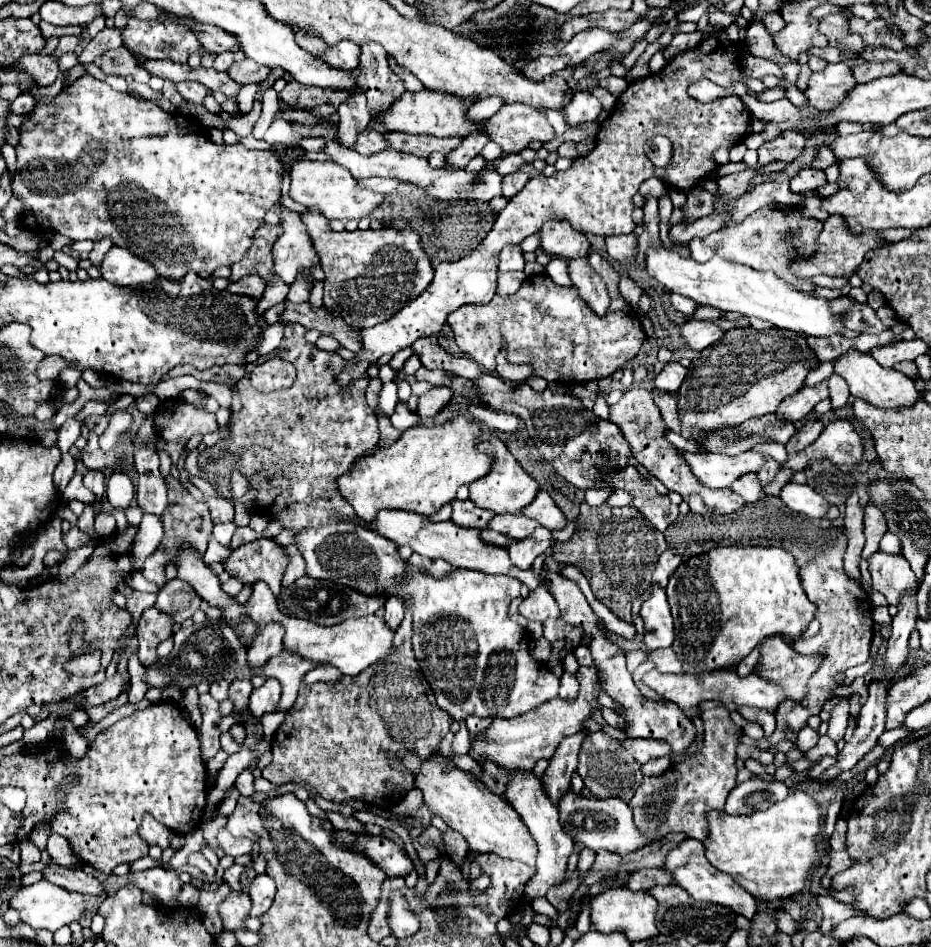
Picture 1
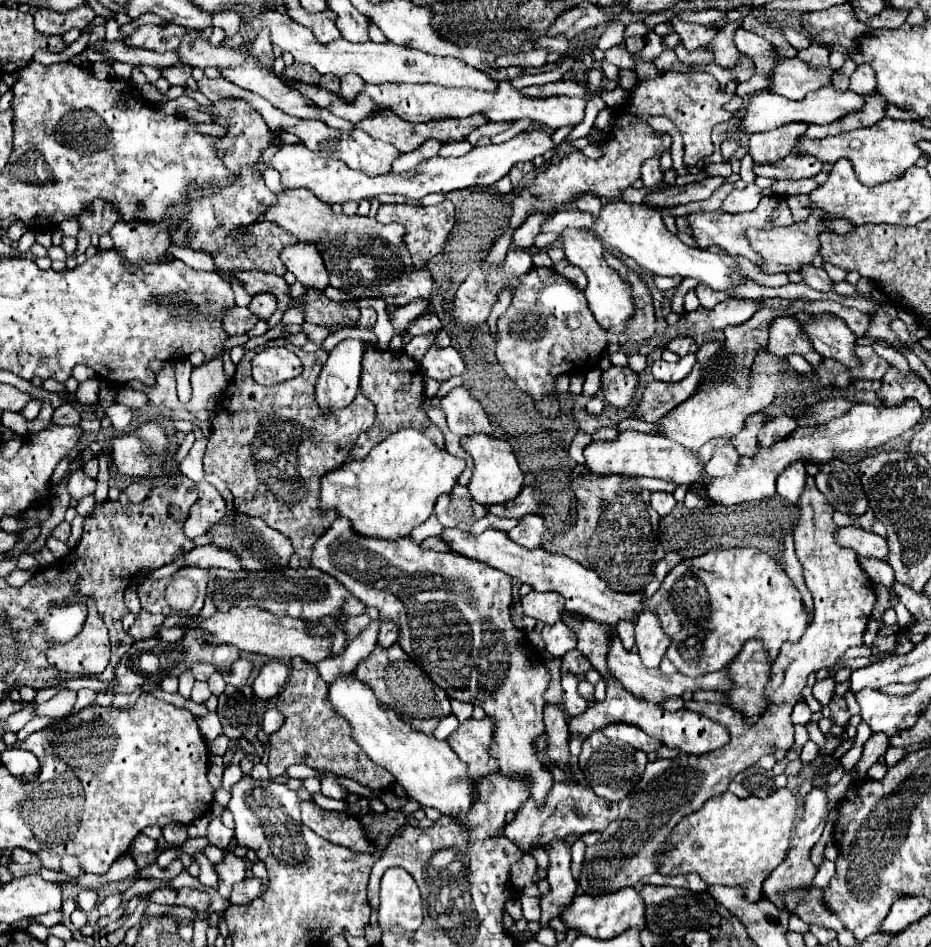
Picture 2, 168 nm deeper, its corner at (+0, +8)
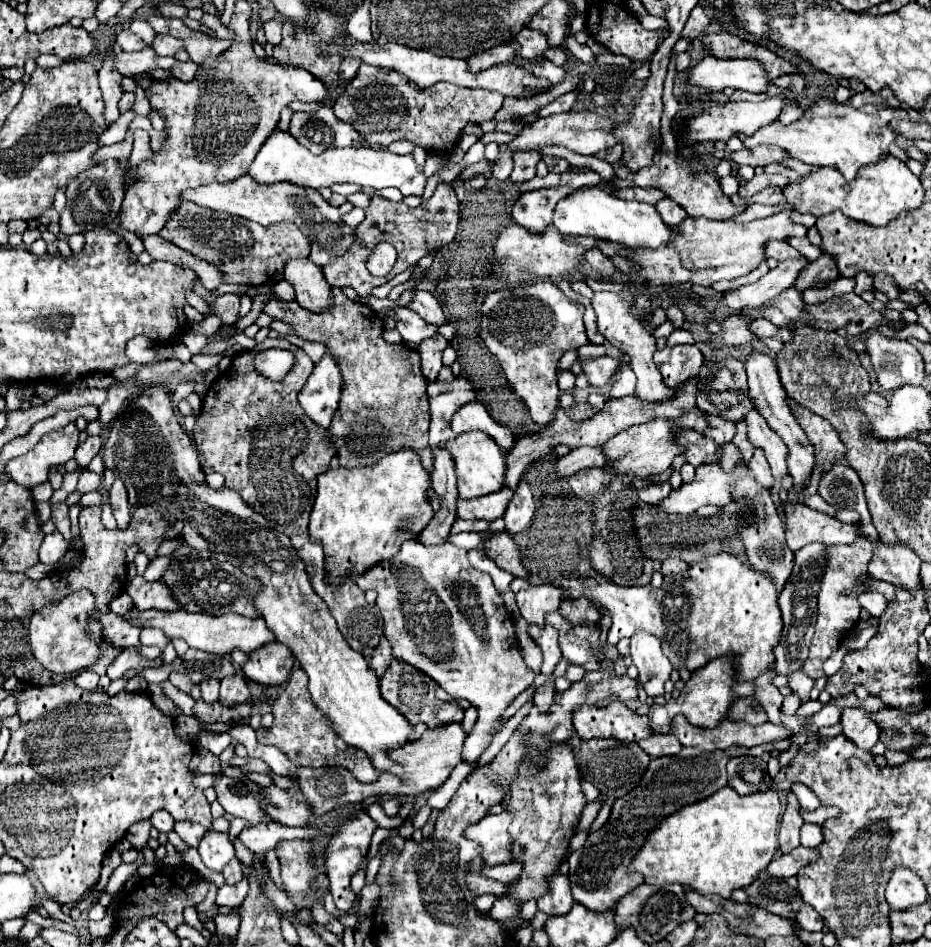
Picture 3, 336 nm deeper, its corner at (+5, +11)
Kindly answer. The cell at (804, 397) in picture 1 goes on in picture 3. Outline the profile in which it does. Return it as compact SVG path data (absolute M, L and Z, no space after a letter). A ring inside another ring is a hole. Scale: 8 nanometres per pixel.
M756 450L756 452L754 452L752 460L748 462L748 468L750 468L750 472L754 474L756 482L760 482L760 484L766 486L766 488L772 488L772 486L774 486L772 470L770 470L770 466L768 466L768 462L766 462L762 450Z

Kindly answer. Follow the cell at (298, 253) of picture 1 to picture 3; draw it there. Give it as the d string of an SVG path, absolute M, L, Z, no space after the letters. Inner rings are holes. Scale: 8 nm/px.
M310 258L290 260L284 268L284 280L296 290L296 302L310 312L324 312L332 306L332 286L324 280L322 270Z

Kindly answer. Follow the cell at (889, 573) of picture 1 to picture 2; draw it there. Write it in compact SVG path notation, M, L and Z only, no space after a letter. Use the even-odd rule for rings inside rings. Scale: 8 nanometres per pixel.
M839 527L837 543L853 549L861 557L873 557L879 561L887 561L887 553L889 553L887 541L871 531L857 529L857 527Z

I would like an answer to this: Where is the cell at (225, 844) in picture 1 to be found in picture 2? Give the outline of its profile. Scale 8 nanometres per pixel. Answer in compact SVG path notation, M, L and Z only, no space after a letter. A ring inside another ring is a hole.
M217 817L209 823L209 829L207 829L207 839L211 845L219 847L219 849L231 849L231 841L235 839L235 831L225 827L223 821Z

